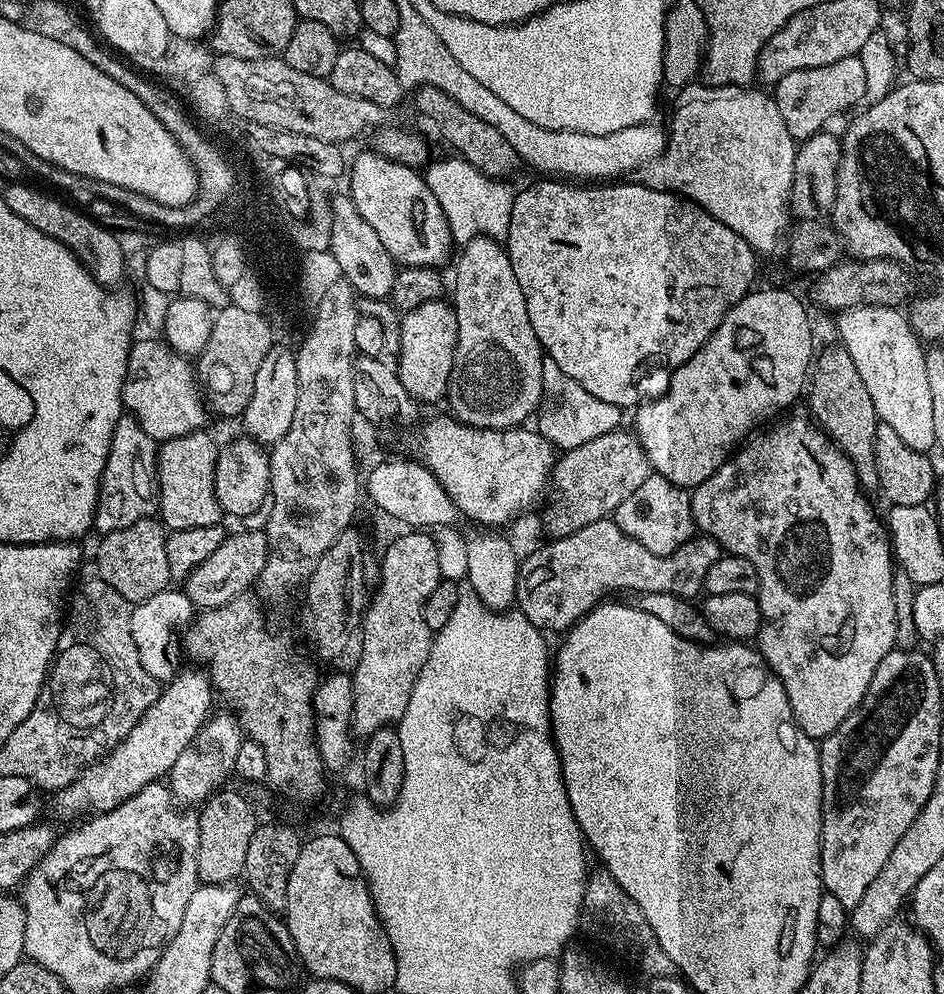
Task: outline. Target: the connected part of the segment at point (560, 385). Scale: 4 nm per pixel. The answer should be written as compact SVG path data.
M547 355L542 362L542 382L546 403L539 413L540 421L534 424L534 428L535 431L546 434L550 443L557 449L567 450L574 446L582 446L582 442L602 438L602 434L617 431L621 427L621 408L614 406L614 402L594 398L594 394L582 390L582 386L578 386L578 382L566 378L566 374L562 374L562 370L558 370L558 362L554 362L554 358Z

